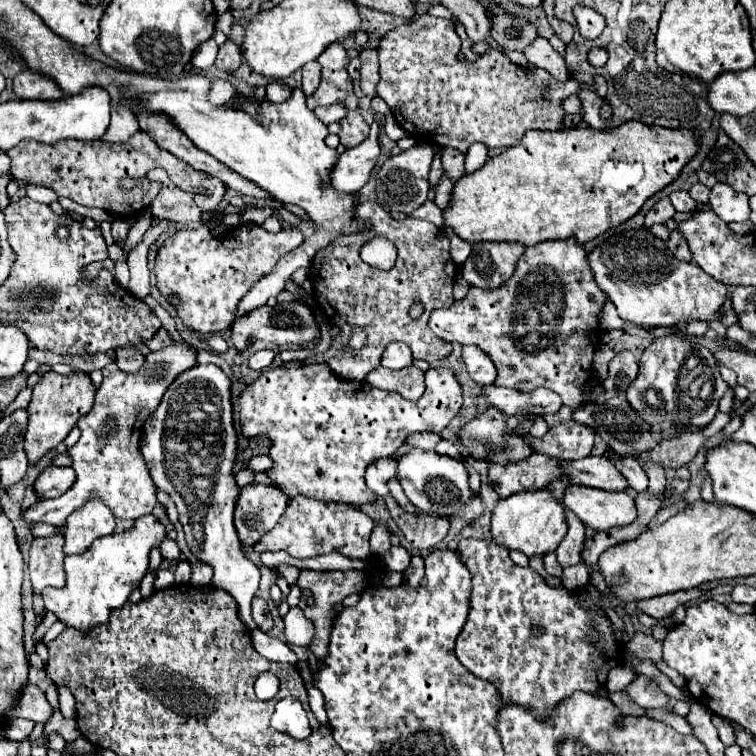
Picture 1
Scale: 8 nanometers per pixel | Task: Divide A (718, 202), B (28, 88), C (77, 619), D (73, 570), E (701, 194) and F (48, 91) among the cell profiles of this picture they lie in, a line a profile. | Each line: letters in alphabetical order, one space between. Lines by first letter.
A
B F
C D
E

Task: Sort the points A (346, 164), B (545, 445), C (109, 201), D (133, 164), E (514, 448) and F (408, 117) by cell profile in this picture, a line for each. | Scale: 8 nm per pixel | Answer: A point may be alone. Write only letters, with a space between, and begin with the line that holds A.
A
B
C D
E
F

